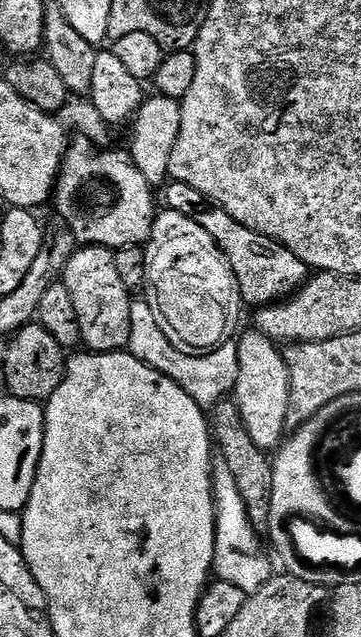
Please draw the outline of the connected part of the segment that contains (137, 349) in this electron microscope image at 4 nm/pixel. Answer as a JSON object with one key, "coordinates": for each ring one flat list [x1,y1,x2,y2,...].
{"coordinates":[[131,302,132,333,130,334,129,352,140,361,144,361,152,369,164,373,188,397,192,397,204,409,211,409,222,399,233,392,238,374,240,373,240,357,238,356,237,342,227,341,219,347,205,353,191,353,183,348,174,347,168,337,164,337,164,329,156,325,156,317,152,313,149,302]]}

